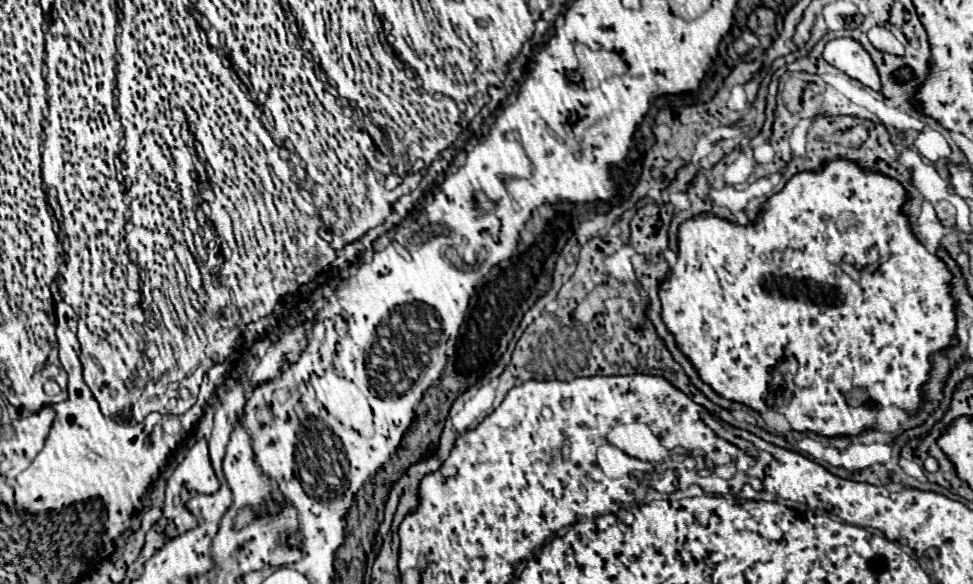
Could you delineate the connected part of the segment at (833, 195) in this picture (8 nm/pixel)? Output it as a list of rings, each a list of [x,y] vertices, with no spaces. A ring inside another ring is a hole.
[[[832,159],[820,167],[820,171],[800,171],[796,173],[782,191],[774,193],[758,213],[758,219],[750,225],[732,223],[722,219],[714,213],[702,213],[684,221],[678,229],[678,261],[670,267],[668,277],[660,281],[658,297],[662,303],[662,321],[672,331],[676,345],[690,363],[696,367],[700,379],[708,383],[720,397],[728,401],[742,403],[758,413],[766,411],[766,387],[770,381],[770,369],[776,361],[786,355],[794,355],[798,359],[798,371],[792,383],[792,395],[786,405],[780,405],[780,413],[788,419],[794,431],[812,431],[822,437],[850,437],[862,435],[868,427],[876,427],[876,411],[880,407],[894,405],[902,409],[906,415],[916,415],[922,411],[924,393],[922,385],[930,379],[932,361],[930,357],[940,349],[956,347],[956,299],[952,295],[952,273],[948,271],[946,263],[936,255],[930,253],[912,233],[908,225],[908,215],[904,215],[902,205],[906,203],[908,193],[900,185],[900,181],[880,175],[880,171],[862,169],[852,159]]]

